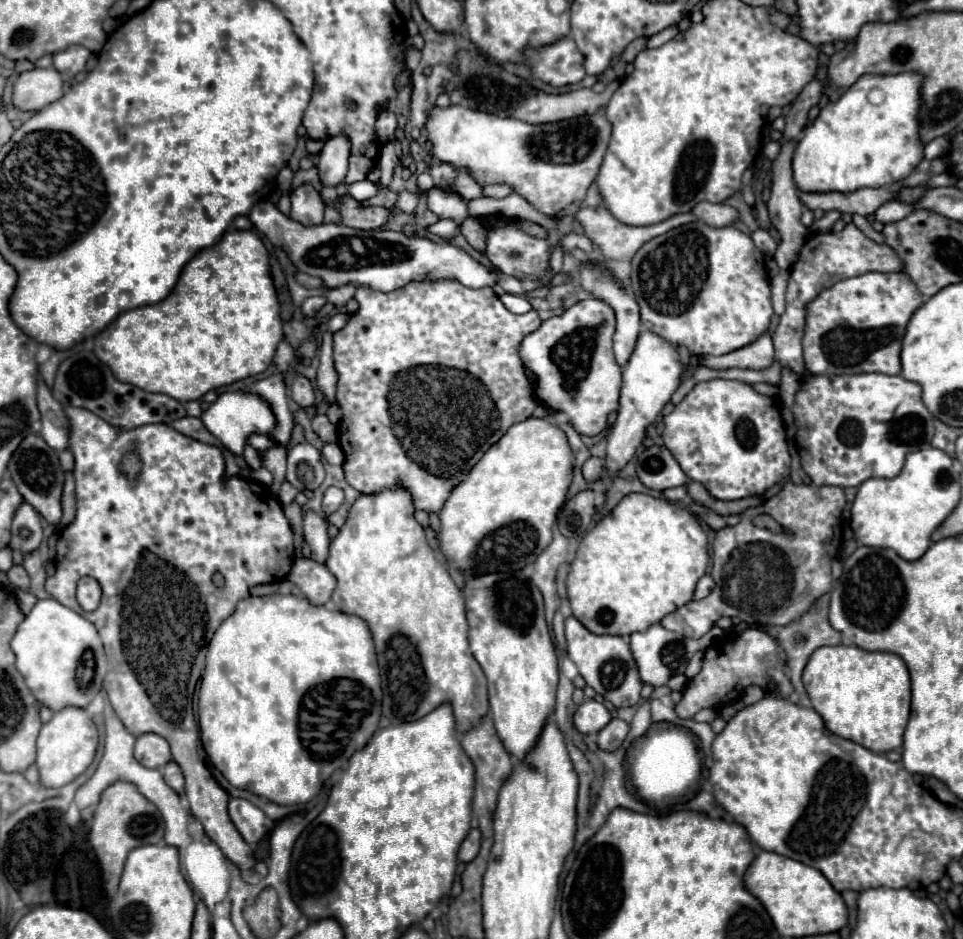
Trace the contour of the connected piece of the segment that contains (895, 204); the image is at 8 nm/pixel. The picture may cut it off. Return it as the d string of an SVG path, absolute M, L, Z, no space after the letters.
M894 199L894 201L888 201L888 203L884 203L882 207L878 207L878 211L874 213L874 217L876 217L880 223L892 223L892 221L904 219L904 217L910 215L912 211L914 211L914 205L912 205L912 203L902 203L902 201Z

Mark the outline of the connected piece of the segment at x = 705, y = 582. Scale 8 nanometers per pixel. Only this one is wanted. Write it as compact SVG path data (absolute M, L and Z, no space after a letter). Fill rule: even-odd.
M704 575L704 577L698 581L698 585L696 585L694 599L704 599L704 597L712 591L712 587L714 587L714 579L712 579L710 575Z

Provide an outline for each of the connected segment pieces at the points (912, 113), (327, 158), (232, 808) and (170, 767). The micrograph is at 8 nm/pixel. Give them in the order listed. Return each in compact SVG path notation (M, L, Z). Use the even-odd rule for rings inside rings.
M900 73L900 75L864 75L860 77L836 103L828 103L812 127L804 131L802 141L798 141L792 169L794 183L798 191L826 193L826 191L856 191L862 187L882 187L894 181L904 179L910 171L922 161L922 145L918 139L918 109L920 109L920 85L922 77L918 73ZM872 89L882 91L882 103L874 105L868 99Z
M344 135L330 137L324 143L324 155L320 151L318 159L318 175L324 185L336 187L344 181L348 171L348 157L350 157L350 141Z
M230 799L228 813L238 833L244 837L248 845L256 845L266 835L266 815L246 799Z
M174 761L166 763L166 767L162 767L162 775L164 775L164 781L166 781L176 793L184 793L184 775L182 775L178 763L174 763Z

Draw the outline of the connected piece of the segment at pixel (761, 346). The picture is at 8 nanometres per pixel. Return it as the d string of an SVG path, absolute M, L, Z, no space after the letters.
M764 333L760 339L756 339L754 343L732 351L728 355L722 357L714 357L714 355L704 355L700 357L700 363L712 369L732 369L732 367L740 367L740 369L766 369L770 367L774 361L774 347L772 347L772 339L768 333Z

